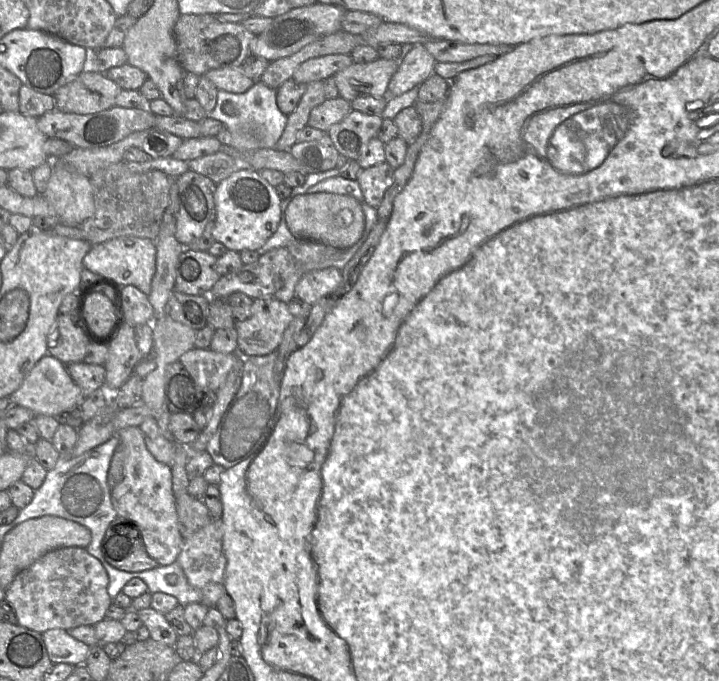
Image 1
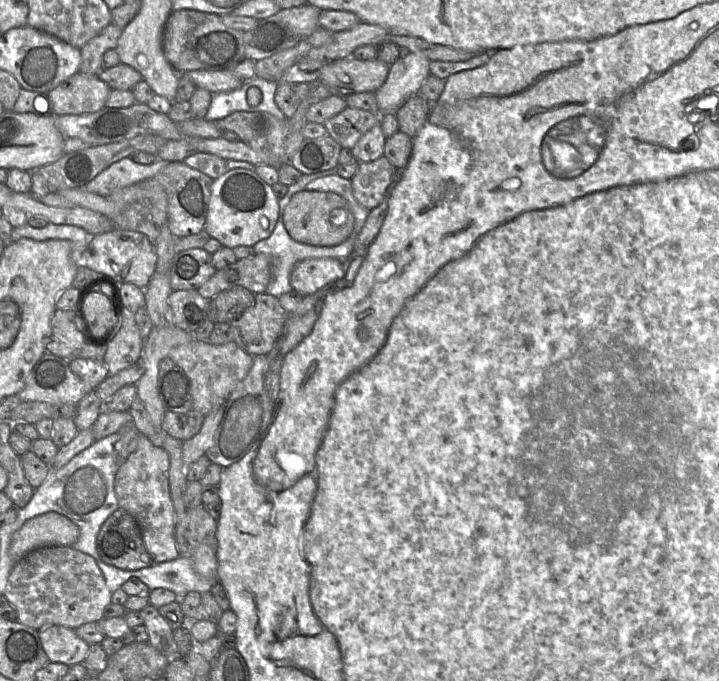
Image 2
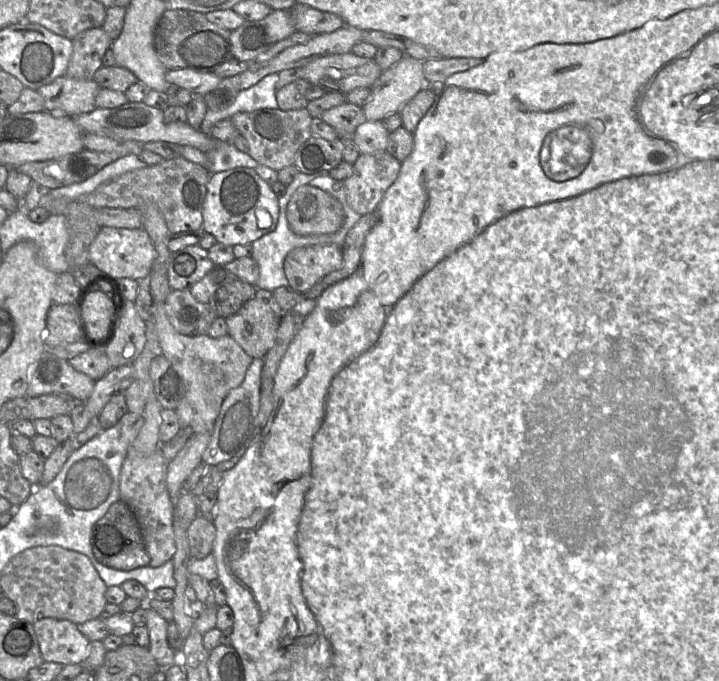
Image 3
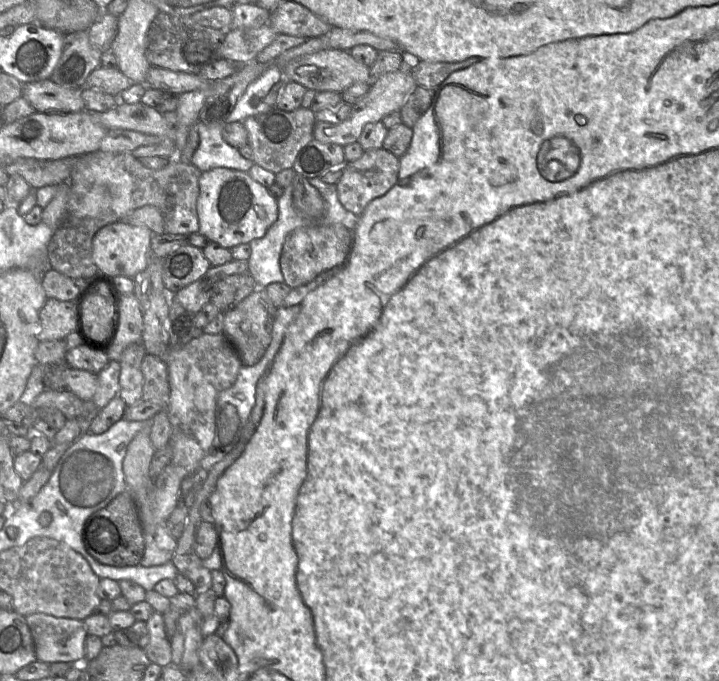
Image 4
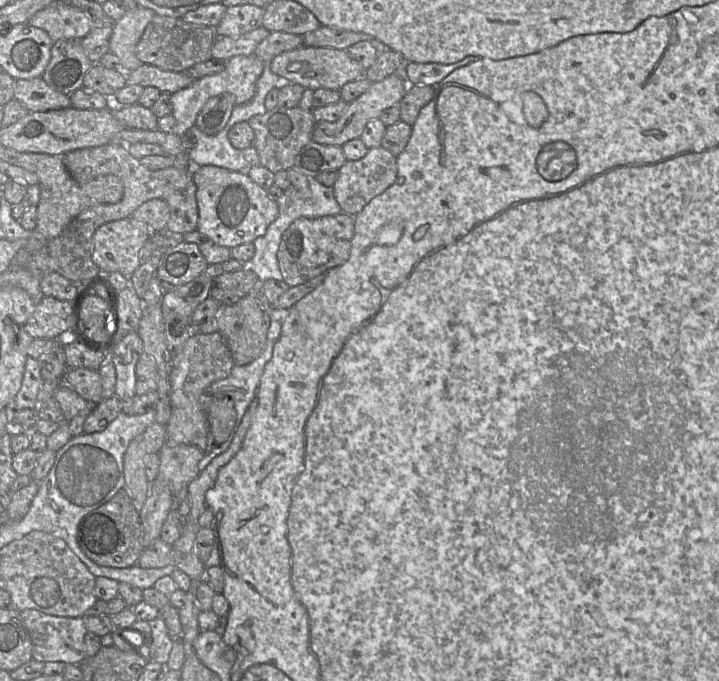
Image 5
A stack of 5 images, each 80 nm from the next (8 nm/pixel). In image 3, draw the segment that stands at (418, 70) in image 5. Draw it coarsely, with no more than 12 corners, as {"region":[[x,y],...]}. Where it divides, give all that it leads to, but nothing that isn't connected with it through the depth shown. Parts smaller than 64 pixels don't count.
{"region":[[476,57],[422,61],[425,85],[440,86],[449,76],[478,66]]}

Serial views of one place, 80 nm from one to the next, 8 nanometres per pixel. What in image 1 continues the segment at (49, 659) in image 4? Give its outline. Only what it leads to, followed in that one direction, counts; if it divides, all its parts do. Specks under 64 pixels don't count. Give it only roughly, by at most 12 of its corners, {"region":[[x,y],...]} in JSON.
{"region":[[66,630],[42,638],[53,664],[85,664],[91,647]]}

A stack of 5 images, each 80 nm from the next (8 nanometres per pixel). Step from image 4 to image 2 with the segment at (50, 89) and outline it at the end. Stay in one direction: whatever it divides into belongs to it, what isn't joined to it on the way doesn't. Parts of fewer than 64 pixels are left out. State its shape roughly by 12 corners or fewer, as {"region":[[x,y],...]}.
{"region":[[78,72],[46,95],[54,116],[104,108],[110,91]]}

